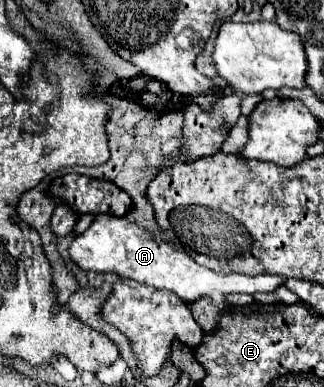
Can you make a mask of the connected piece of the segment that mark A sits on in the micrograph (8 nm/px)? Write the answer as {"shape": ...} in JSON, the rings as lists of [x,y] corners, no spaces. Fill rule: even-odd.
{"shape":[[[98,215],[96,221],[80,233],[70,243],[70,257],[72,261],[88,271],[100,271],[100,273],[116,273],[124,279],[134,279],[142,285],[150,285],[156,289],[168,289],[176,293],[184,303],[192,303],[200,297],[212,295],[212,293],[258,293],[258,291],[276,291],[280,285],[286,283],[286,277],[282,275],[240,275],[240,273],[228,273],[220,275],[204,265],[198,265],[190,255],[180,251],[176,245],[162,241],[154,233],[138,227],[136,223],[126,221],[124,217],[114,215]]]}

